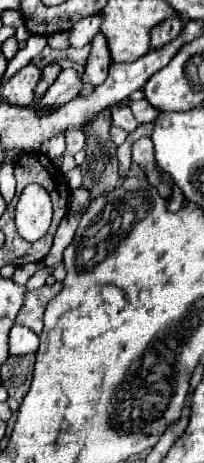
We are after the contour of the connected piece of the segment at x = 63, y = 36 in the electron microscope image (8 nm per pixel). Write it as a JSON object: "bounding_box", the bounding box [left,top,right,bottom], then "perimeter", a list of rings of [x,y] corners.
{"bounding_box":[47,31,69,49],"perimeter":[[[69,31],[63,33],[53,33],[47,37],[47,45],[53,49],[69,49]]]}

